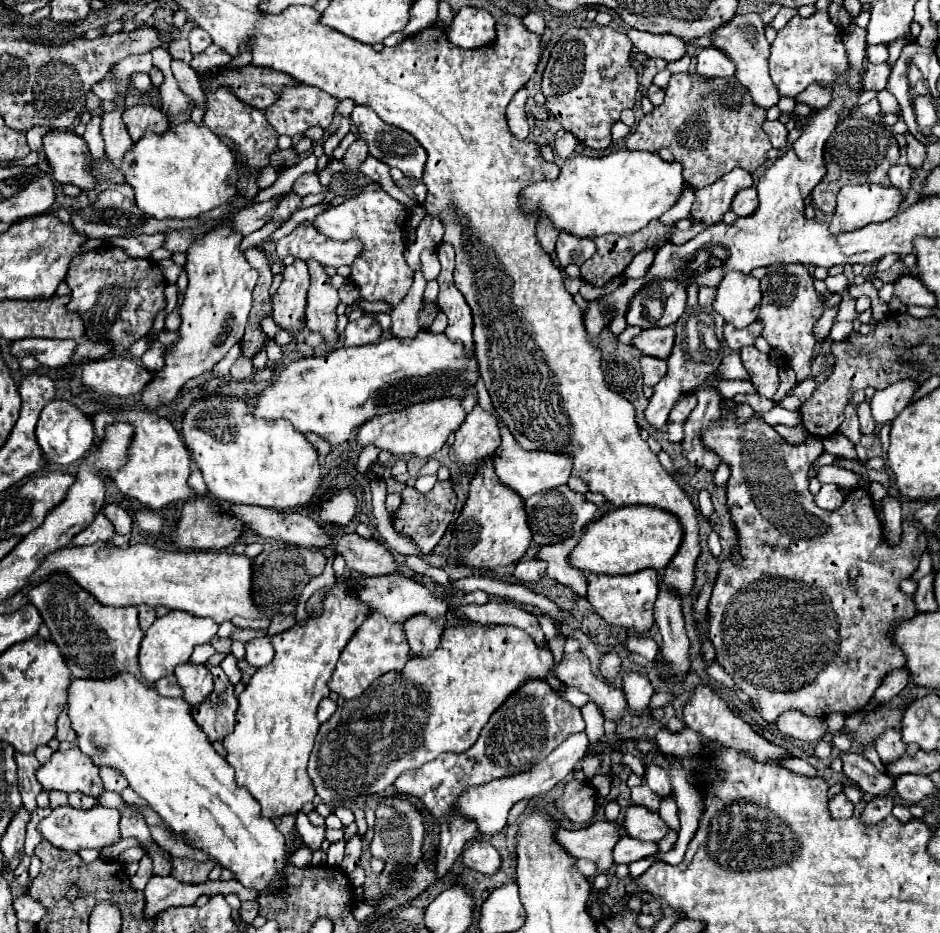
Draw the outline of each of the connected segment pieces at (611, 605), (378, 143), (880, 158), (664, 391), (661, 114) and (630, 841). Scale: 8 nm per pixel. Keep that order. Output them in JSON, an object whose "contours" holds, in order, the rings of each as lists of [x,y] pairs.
{"contours":[[[[640,570],[626,576],[588,574],[588,602],[594,612],[608,624],[634,630],[636,634],[648,634],[654,626],[654,602],[658,596],[658,574],[656,570]]],[[[356,104],[350,118],[352,118],[352,122],[354,122],[356,130],[358,130],[358,136],[368,142],[370,156],[382,160],[382,162],[388,164],[388,166],[400,168],[402,174],[408,176],[408,178],[416,178],[416,180],[422,178],[422,174],[424,174],[424,164],[426,164],[426,152],[424,152],[424,148],[420,146],[420,142],[418,142],[412,134],[408,134],[408,132],[404,132],[404,130],[400,130],[400,128],[396,128],[396,126],[384,124],[384,122],[380,120],[380,116],[378,116],[372,108],[368,108],[368,106],[358,106],[358,104]]],[[[846,118],[828,138],[824,148],[826,174],[812,190],[812,200],[818,210],[832,214],[836,208],[836,194],[846,184],[880,184],[890,186],[888,168],[898,164],[900,146],[890,130],[882,124],[874,124],[866,118]]],[[[686,312],[684,316],[680,316],[680,320],[676,322],[676,344],[674,344],[674,350],[668,358],[668,374],[666,378],[662,378],[656,386],[654,386],[654,394],[644,410],[644,416],[648,420],[648,424],[654,428],[654,430],[664,430],[666,426],[666,420],[668,420],[668,414],[672,410],[672,404],[678,400],[678,396],[686,394],[686,392],[692,392],[694,386],[698,386],[706,376],[714,374],[720,360],[724,358],[724,346],[720,344],[718,350],[704,350],[700,346],[690,346],[688,342],[688,336],[686,336],[686,322],[690,318],[690,312]]],[[[672,74],[664,102],[636,124],[636,130],[626,138],[626,148],[646,152],[660,152],[662,148],[668,148],[676,162],[682,164],[686,184],[692,188],[704,188],[728,174],[732,168],[756,172],[766,162],[766,152],[772,148],[772,144],[762,130],[764,120],[766,110],[758,108],[758,104],[752,104],[748,88],[744,88],[734,76],[708,80],[698,74]]],[[[618,824],[618,834],[620,834],[620,840],[616,842],[614,850],[612,850],[612,858],[614,858],[614,866],[620,866],[620,864],[630,864],[630,862],[636,862],[640,858],[646,858],[646,856],[652,856],[658,848],[658,844],[652,844],[652,842],[640,842],[636,838],[630,838],[622,826]]]]}

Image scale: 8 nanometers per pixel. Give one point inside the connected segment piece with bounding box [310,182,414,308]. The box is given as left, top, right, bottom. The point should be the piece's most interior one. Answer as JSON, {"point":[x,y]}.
{"point":[376,220]}

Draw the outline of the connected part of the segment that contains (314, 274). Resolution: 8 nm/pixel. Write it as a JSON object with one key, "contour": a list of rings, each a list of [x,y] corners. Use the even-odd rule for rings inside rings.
{"contour":[[[306,260],[310,270],[310,288],[308,288],[308,304],[306,304],[306,326],[310,332],[318,332],[324,336],[324,344],[336,346],[336,304],[340,302],[338,290],[332,288],[324,266],[316,260]]]}

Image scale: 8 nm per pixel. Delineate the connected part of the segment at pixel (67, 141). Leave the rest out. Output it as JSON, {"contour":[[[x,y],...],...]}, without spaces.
{"contour":[[[50,130],[42,138],[42,150],[56,182],[74,184],[86,190],[94,186],[94,176],[90,172],[90,152],[80,136],[68,130]]]}

